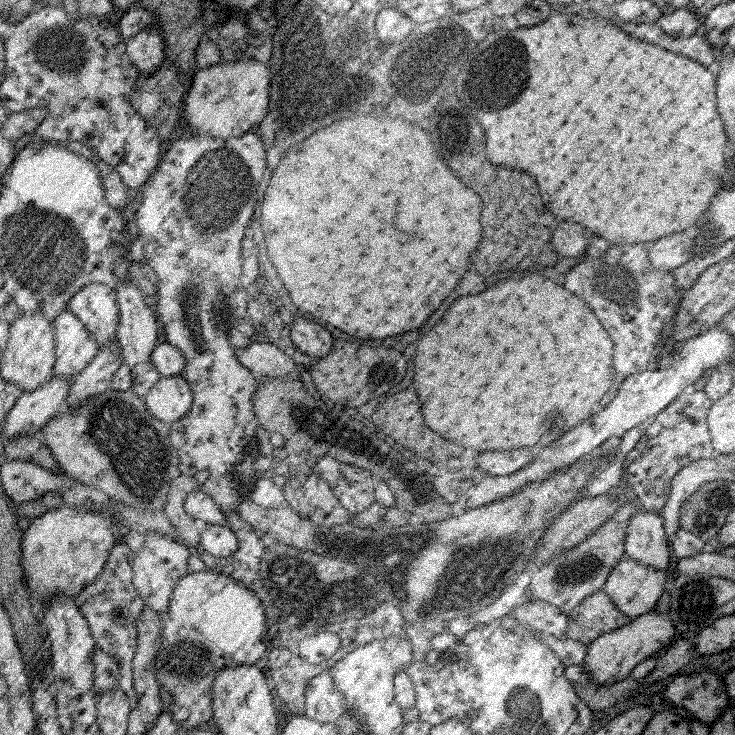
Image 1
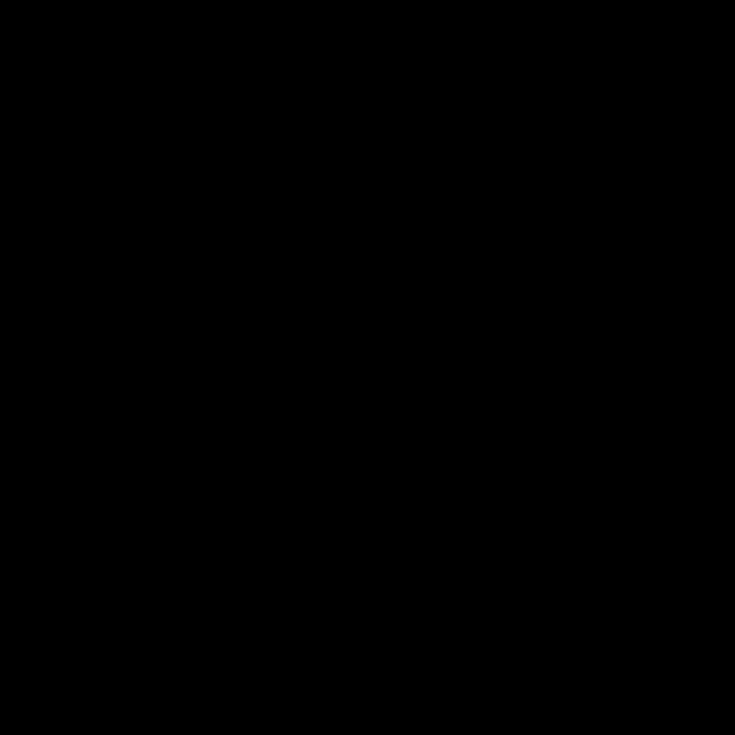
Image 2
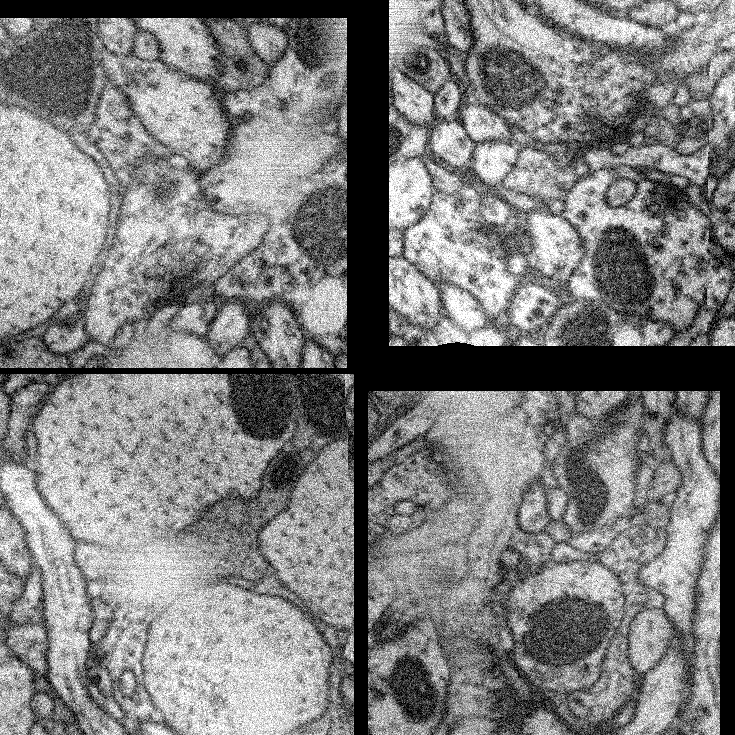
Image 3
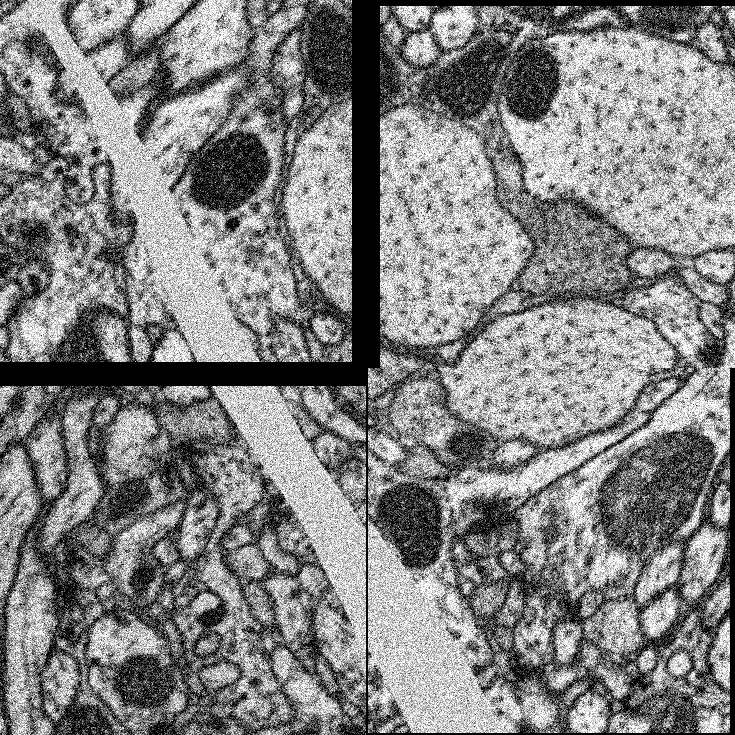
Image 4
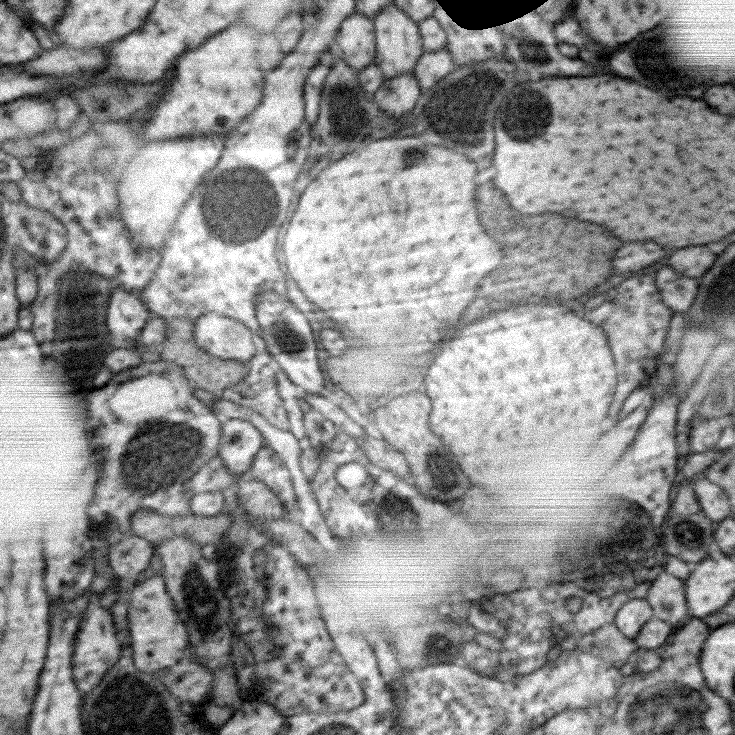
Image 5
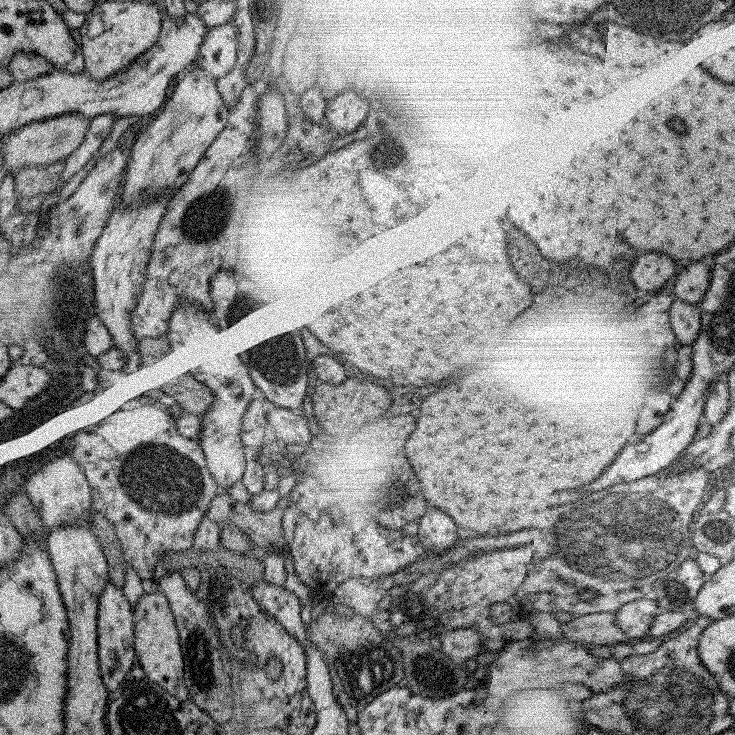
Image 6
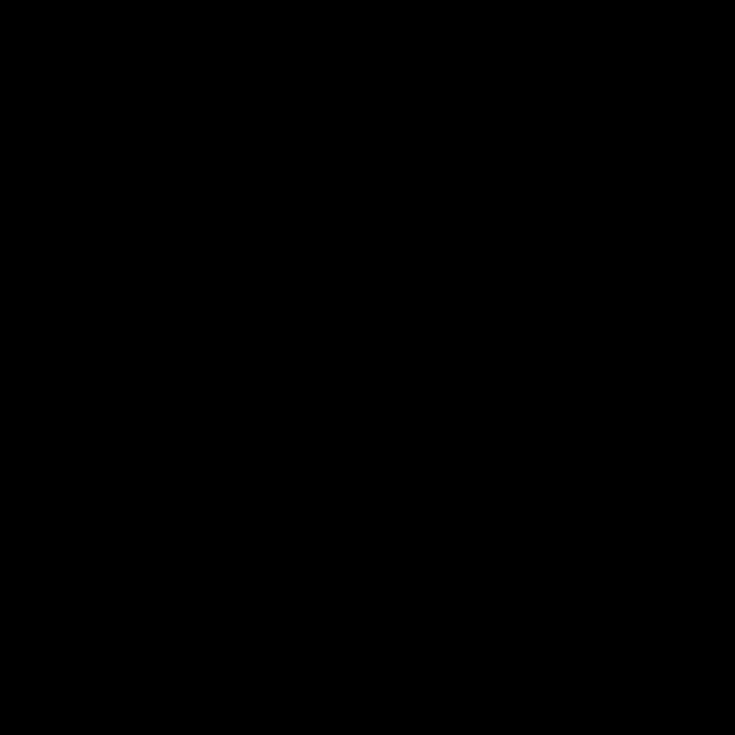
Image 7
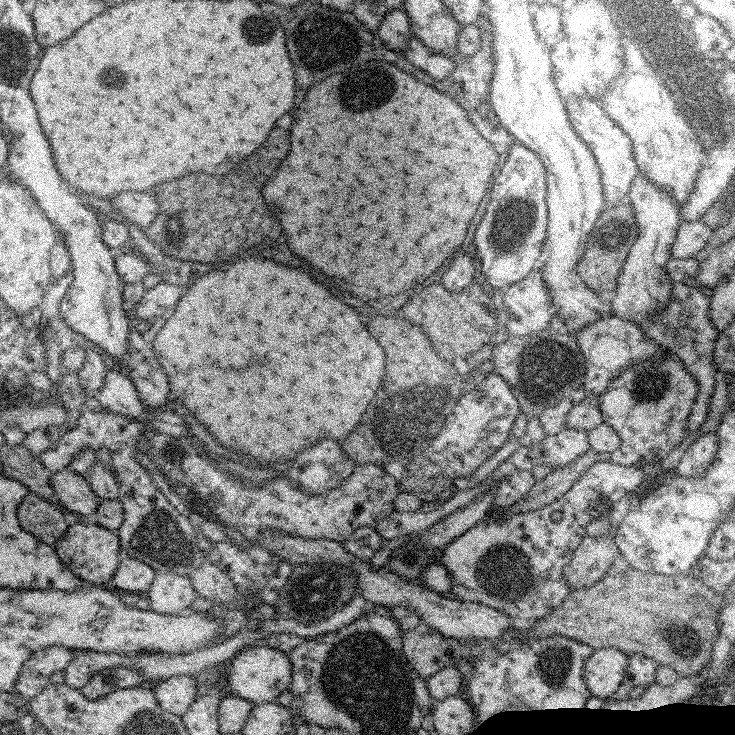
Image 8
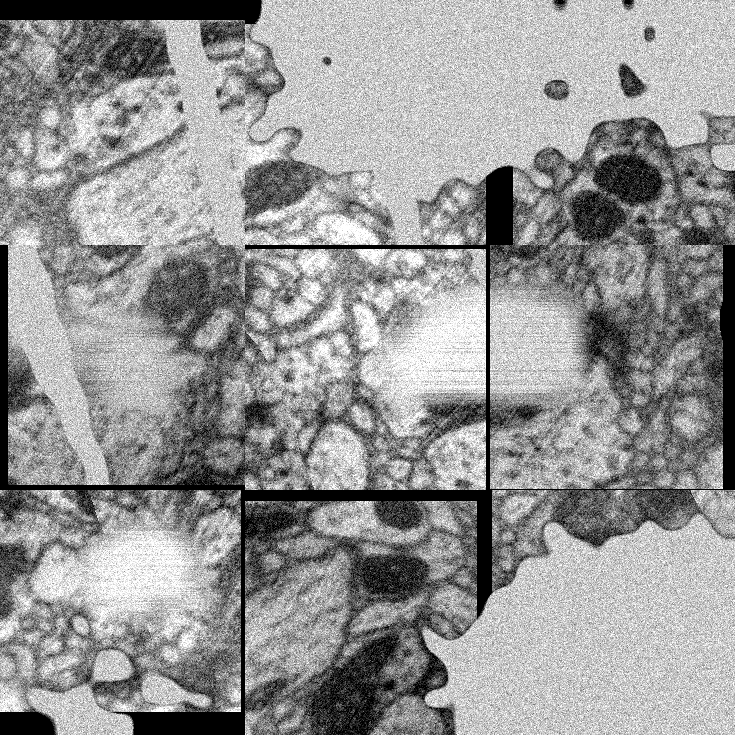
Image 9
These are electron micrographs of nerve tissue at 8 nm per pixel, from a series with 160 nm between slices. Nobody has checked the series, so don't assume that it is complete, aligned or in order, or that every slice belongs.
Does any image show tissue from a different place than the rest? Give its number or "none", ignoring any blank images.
9

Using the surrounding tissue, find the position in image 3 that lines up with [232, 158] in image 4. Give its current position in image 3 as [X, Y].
[162, 183]

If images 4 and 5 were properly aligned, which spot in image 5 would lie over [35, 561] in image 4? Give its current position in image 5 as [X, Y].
[67, 533]

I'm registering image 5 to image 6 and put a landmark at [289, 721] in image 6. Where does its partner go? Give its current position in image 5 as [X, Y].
[316, 694]

